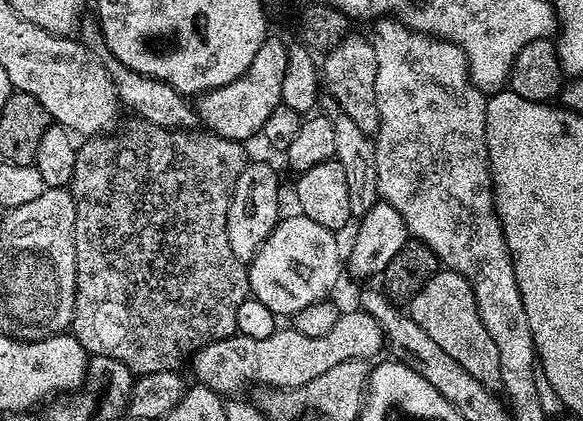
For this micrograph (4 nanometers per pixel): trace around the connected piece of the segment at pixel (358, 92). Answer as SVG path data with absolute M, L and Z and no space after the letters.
M349 35L339 41L335 49L329 49L322 57L322 81L326 91L336 100L335 108L350 115L350 120L362 132L375 135L380 130L378 95L374 95L374 83L378 83L378 59L367 36Z

